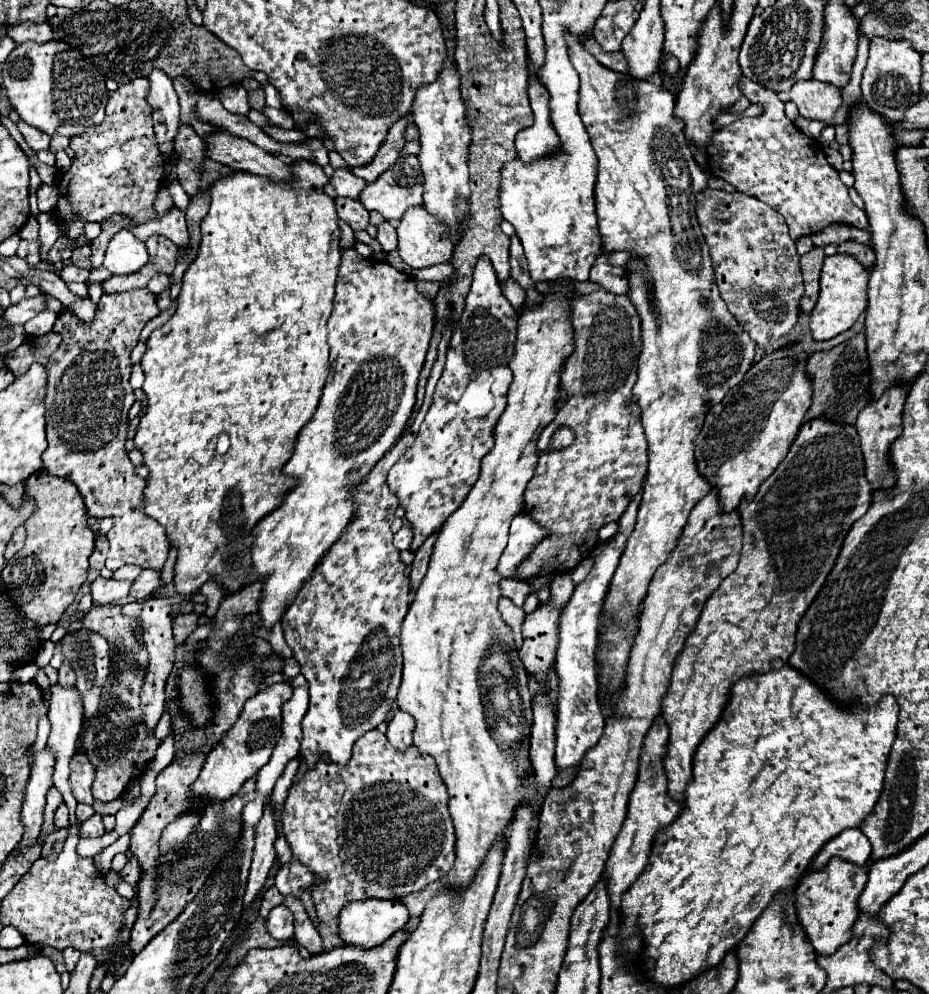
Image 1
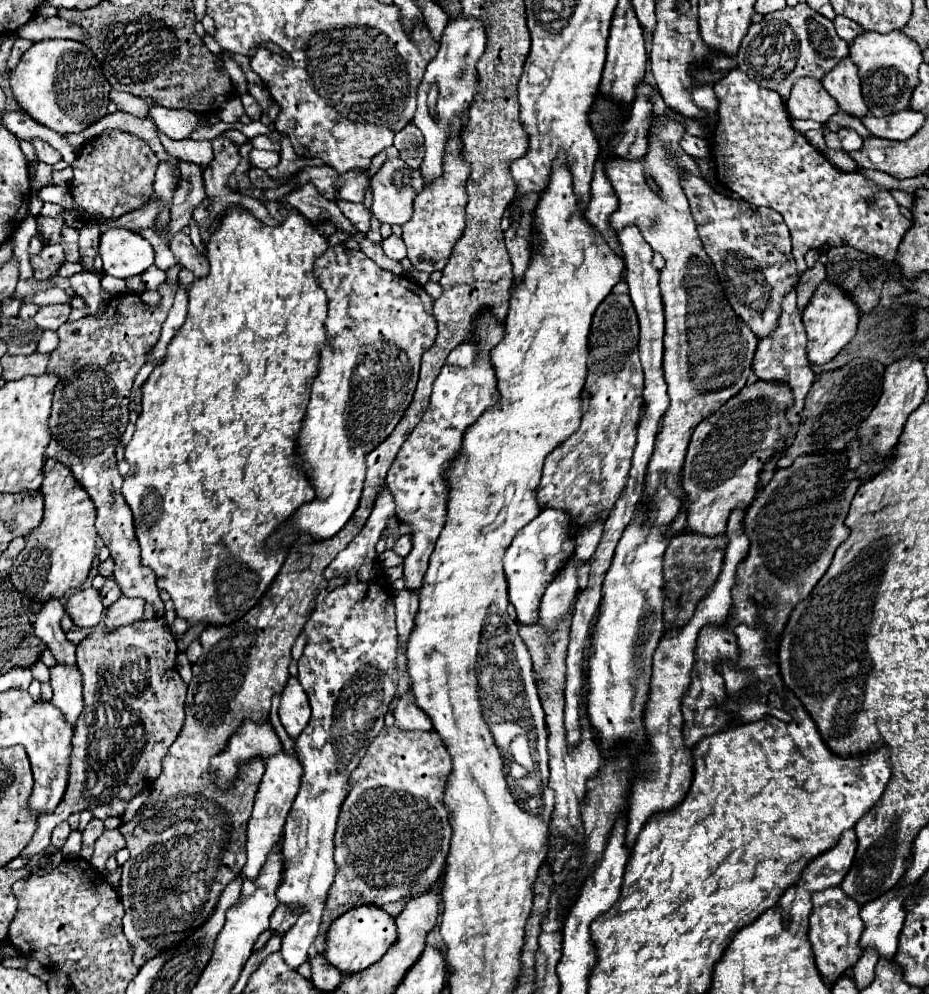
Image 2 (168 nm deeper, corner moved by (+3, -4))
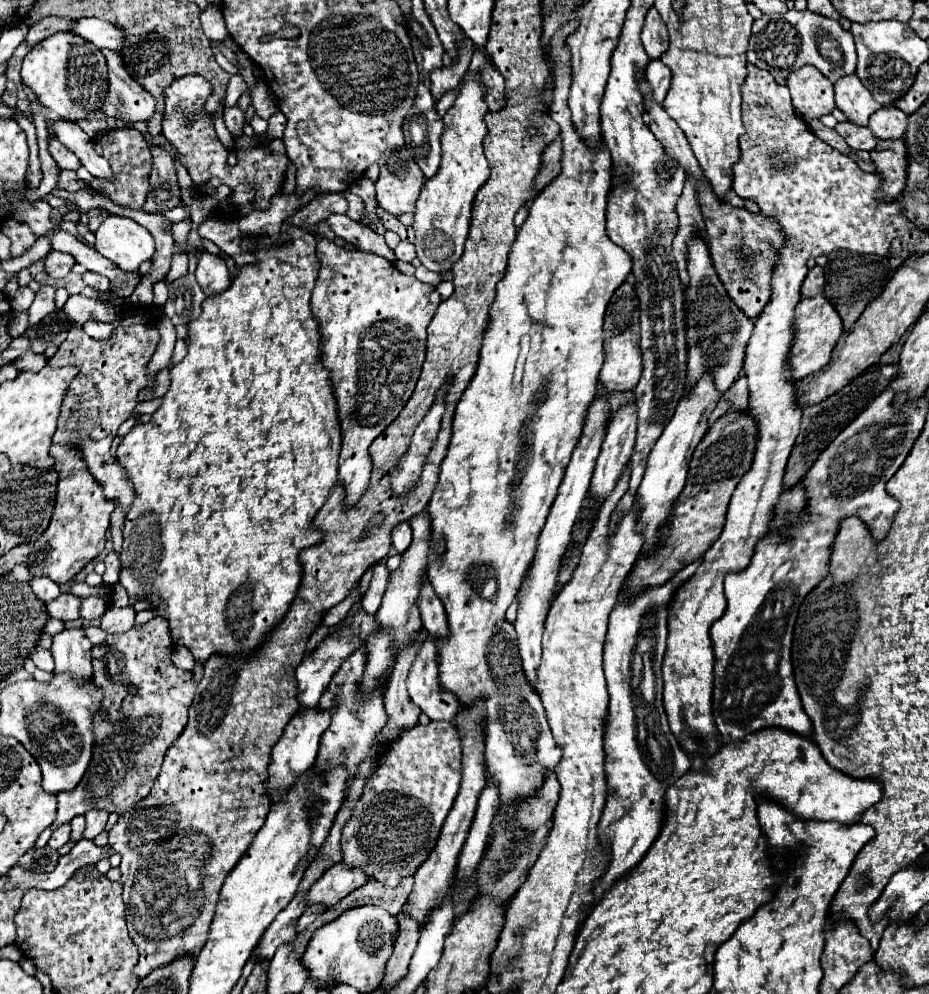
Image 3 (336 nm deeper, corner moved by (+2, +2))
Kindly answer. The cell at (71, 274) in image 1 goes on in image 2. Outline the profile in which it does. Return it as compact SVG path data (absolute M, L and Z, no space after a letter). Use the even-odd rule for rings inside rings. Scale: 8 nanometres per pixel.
M90 272L74 274L70 278L70 284L72 284L74 292L90 306L90 314L88 316L96 318L96 316L102 314L102 310L106 310L106 304L112 298L112 294L102 290L100 278L96 274L90 274Z

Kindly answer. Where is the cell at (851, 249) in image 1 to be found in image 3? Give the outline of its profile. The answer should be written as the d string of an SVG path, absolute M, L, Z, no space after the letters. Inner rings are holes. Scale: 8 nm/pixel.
M837 250L829 254L829 262L825 266L825 278L827 278L827 286L823 294L841 314L845 330L849 330L855 324L855 320L861 316L865 306L871 302L871 298L877 298L883 292L889 280L889 260L881 256Z

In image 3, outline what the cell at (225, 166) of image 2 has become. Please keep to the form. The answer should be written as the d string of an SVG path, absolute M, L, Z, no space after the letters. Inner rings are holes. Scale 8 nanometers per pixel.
M237 106L225 108L223 120L225 120L225 126L227 126L227 130L231 132L233 138L243 136L243 124L245 124L245 120L243 120L243 112Z

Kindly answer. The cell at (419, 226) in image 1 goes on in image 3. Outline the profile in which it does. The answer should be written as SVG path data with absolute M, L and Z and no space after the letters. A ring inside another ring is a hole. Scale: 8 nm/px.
M463 82L461 92L455 104L443 116L443 136L441 148L443 158L437 174L429 178L415 202L417 212L413 216L413 230L415 230L415 250L417 258L427 270L433 272L447 272L451 266L461 258L463 244L469 232L471 222L471 206L477 190L489 178L489 164L483 154L483 138L487 134L487 126L483 116L487 114L487 104L483 102L483 90L479 82Z

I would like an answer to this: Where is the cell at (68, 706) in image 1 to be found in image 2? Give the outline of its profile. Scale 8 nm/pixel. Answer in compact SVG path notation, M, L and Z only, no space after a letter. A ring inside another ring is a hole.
M56 664L50 668L50 684L54 690L52 704L58 706L66 722L74 726L74 720L78 720L84 700L82 700L82 674L78 666L68 666L68 664Z

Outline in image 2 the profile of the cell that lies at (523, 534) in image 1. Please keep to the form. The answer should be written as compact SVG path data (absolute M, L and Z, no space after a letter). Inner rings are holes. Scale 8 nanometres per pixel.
M546 508L540 516L536 516L530 524L526 524L516 538L512 540L510 548L504 556L504 572L508 578L508 592L510 602L516 608L516 622L518 624L536 624L538 622L538 608L540 600L554 580L554 576L564 568L574 552L574 536L570 532L570 516L564 510Z

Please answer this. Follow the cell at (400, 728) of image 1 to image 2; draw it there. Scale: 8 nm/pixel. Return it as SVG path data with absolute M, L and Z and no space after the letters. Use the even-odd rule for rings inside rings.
M410 690L398 698L394 716L396 716L396 726L402 730L432 730L432 720L416 704L416 698Z

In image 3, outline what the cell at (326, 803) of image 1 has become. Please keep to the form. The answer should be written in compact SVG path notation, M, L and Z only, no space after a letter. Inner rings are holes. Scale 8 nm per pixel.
M453 722L413 726L387 742L341 832L343 862L395 888L429 858L461 784L461 738Z

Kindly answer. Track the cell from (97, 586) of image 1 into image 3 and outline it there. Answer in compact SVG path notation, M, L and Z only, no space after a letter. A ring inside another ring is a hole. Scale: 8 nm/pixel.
M63 592L59 598L55 598L55 600L51 600L47 604L47 612L49 612L51 618L59 618L63 622L79 620L81 618L81 614L79 614L79 602L81 602L79 596Z

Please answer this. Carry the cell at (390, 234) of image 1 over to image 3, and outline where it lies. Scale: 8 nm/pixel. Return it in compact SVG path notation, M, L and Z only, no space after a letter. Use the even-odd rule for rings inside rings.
M401 240L397 246L395 246L395 258L397 260L405 260L405 262L411 262L413 258L415 258L415 248L413 248L413 244L409 244L409 242L405 242L405 240Z

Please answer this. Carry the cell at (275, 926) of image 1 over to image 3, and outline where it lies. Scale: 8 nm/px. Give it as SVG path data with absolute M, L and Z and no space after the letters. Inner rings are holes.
M339 862L337 866L331 866L331 870L327 870L305 894L305 906L333 906L337 904L341 898L345 898L349 892L353 892L355 888L363 886L367 882L367 876L361 870L349 868L343 862Z

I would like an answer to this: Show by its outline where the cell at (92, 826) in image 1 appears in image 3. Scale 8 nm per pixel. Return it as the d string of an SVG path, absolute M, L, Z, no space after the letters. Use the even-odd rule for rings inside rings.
M89 810L85 814L85 820L87 820L87 826L85 826L85 832L83 832L83 838L87 840L93 840L97 834L101 834L105 830L105 824L107 824L107 818L109 814L105 810Z

